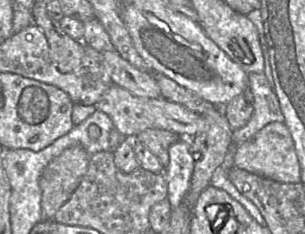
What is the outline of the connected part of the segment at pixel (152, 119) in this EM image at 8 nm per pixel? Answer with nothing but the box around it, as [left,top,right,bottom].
[95,84,202,138]

